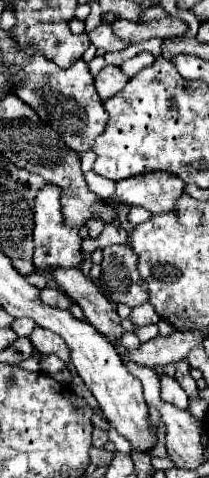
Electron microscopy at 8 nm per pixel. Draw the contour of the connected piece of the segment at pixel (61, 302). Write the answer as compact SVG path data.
M44 288L44 290L40 292L40 300L42 300L44 304L48 304L48 306L62 308L62 310L66 310L66 308L72 304L72 300L70 300L66 294L62 294L60 290L52 290L52 288Z

